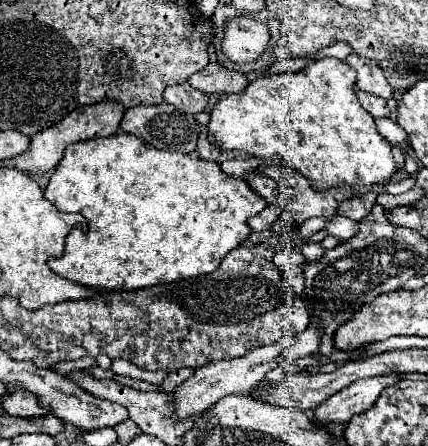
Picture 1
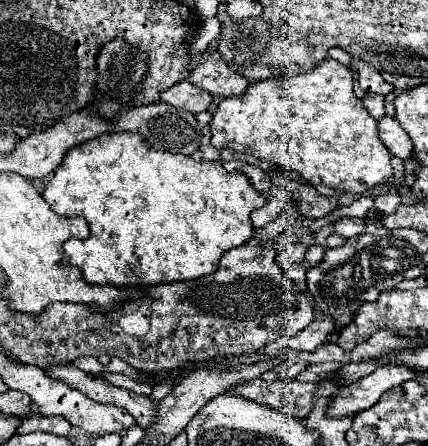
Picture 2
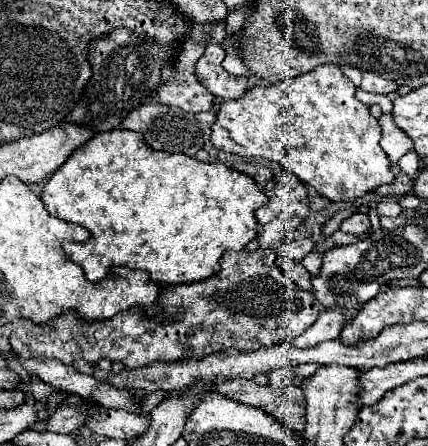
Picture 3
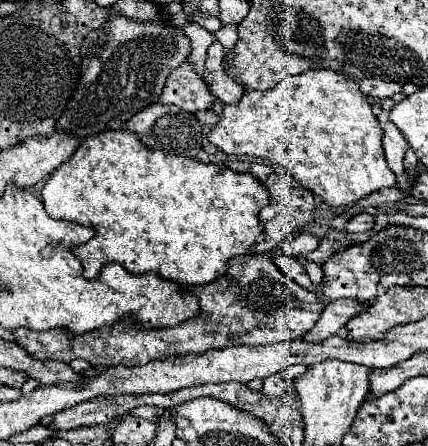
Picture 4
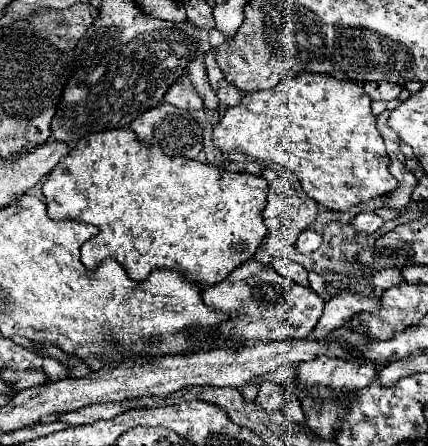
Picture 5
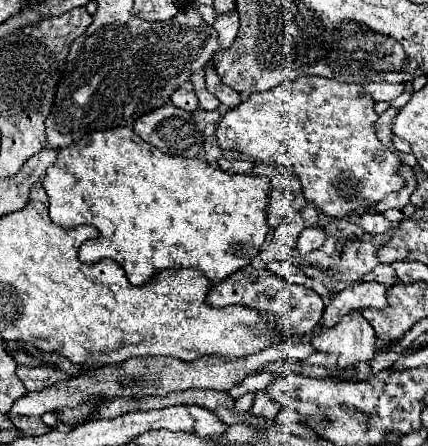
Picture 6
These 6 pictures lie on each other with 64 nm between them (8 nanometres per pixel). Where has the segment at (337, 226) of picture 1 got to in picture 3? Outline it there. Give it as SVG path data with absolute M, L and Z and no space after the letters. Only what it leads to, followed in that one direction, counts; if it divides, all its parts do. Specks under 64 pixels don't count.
M352 214L348 216L342 224L340 224L340 230L346 232L346 234L354 234L354 236L360 236L364 232L368 232L370 228L370 220L366 214Z

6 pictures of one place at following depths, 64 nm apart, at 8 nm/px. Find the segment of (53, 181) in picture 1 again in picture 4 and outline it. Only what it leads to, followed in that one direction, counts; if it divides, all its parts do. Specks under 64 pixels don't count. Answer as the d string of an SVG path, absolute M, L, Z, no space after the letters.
M108 130L84 138L72 158L54 170L42 188L42 202L54 219L100 228L92 240L72 249L82 260L88 280L96 280L104 264L116 262L134 274L156 272L160 278L164 276L164 280L178 284L206 284L226 272L230 258L248 254L250 246L262 234L258 212L270 198L264 184L252 174L150 150L130 130Z

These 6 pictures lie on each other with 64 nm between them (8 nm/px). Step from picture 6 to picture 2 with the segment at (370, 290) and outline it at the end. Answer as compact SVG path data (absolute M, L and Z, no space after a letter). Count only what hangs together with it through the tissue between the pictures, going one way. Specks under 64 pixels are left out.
M314 320L312 324L308 324L302 332L298 332L292 338L284 338L284 344L292 350L304 350L304 352L312 352L318 346L322 346L328 338L328 334L332 334L332 320Z

